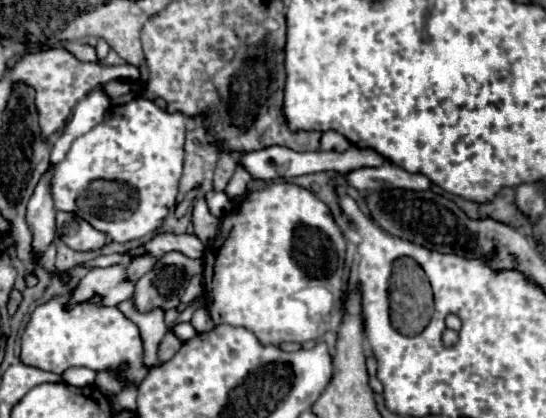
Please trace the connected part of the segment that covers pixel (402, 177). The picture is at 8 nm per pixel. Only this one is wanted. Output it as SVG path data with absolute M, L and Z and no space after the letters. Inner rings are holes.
M385 162L379 168L357 168L345 174L345 182L359 192L383 190L383 188L405 188L405 190L427 190L429 178L423 174L409 174L393 162Z

